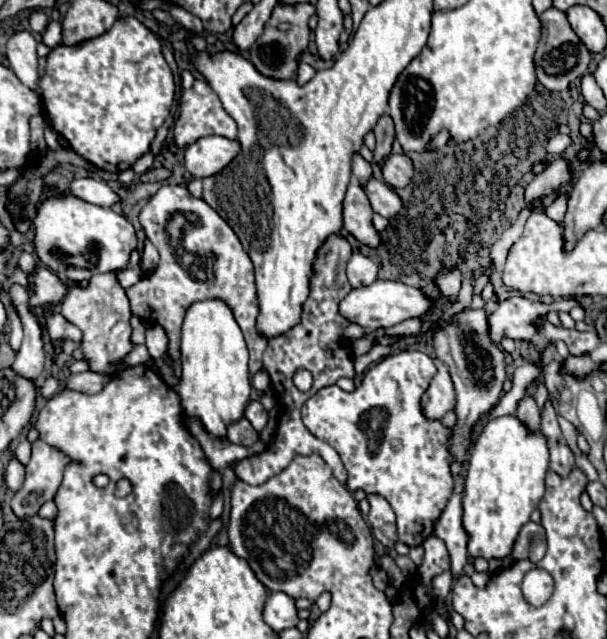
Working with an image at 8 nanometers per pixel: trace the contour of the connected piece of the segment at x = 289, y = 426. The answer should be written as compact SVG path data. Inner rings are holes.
M335 233L335 235L327 237L327 241L323 241L323 245L317 249L315 265L311 267L313 269L311 289L309 289L307 301L303 303L303 317L301 317L299 325L295 325L295 329L289 329L287 333L283 333L279 337L269 339L267 351L263 355L263 369L271 377L271 391L279 405L279 425L263 453L247 457L237 463L237 467L235 467L237 479L241 479L249 485L261 485L261 483L269 481L271 477L281 473L295 455L309 455L309 453L321 455L331 465L335 477L341 483L347 481L347 471L345 471L337 451L331 445L327 445L325 441L311 435L309 429L301 423L301 407L319 389L337 383L337 379L341 379L341 377L355 379L355 375L357 375L355 367L353 367L353 351L349 351L349 345L343 345L345 343L343 329L349 325L349 321L345 317L339 317L339 301L343 301L343 297L347 297L347 293L351 291L351 285L345 275L345 267L347 267L347 261L351 259L351 253L353 253L353 249L351 249L349 241L339 233ZM299 367L305 367L313 373L313 387L307 393L297 391L297 387L293 385L293 373Z

